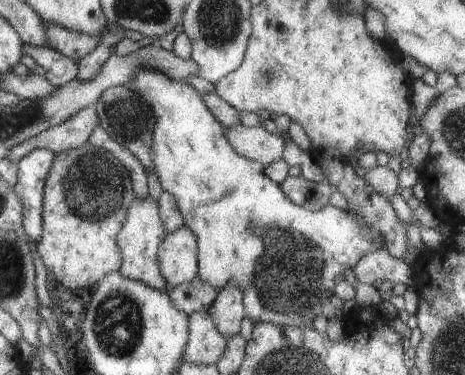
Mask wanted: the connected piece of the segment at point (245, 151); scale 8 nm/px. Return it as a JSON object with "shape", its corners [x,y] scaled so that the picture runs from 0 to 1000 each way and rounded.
{"shape":[[[566,336],[486,339],[484,360],[510,405],[544,429],[578,440],[609,424],[613,373],[606,365],[581,355]]]}

